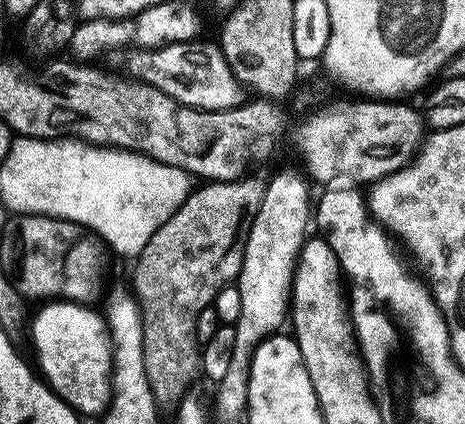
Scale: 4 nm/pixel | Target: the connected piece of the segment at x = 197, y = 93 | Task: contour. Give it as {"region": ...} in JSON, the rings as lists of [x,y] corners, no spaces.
{"region":[[[199,40],[183,41],[173,45],[162,45],[158,49],[133,48],[128,57],[128,73],[133,82],[143,83],[150,87],[170,95],[180,105],[188,105],[192,109],[235,109],[241,104],[242,87],[224,58],[224,52],[220,50],[219,44],[200,45]]]}

